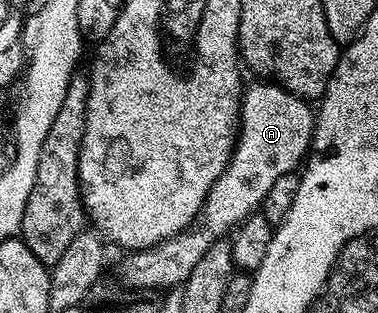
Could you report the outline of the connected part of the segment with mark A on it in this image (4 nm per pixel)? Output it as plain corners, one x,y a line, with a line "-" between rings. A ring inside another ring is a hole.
255,80
246,87
239,104
239,124
231,163
221,176
209,188
207,200
203,204
201,220
196,221
190,228
179,231
172,238
167,238
157,246
132,253
124,268
123,274
135,286
163,286
175,288
186,282
189,272
205,256
205,252
216,240
234,231
239,223
244,222
250,214
256,213
262,207
265,192
280,176
294,174
300,169
301,163
308,157
311,149
311,136
315,128
316,111
311,110
306,101
289,92
271,80

